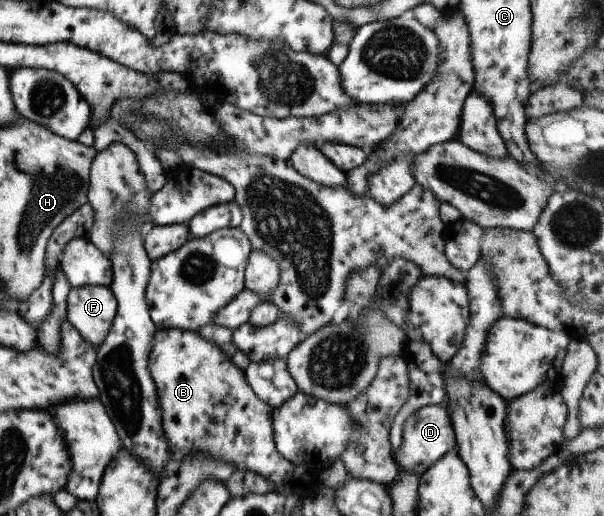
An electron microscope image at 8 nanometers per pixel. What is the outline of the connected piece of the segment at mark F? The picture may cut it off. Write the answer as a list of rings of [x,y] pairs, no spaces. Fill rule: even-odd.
[[[109,286],[73,287],[68,293],[66,319],[89,344],[100,347],[111,331],[117,306]]]

